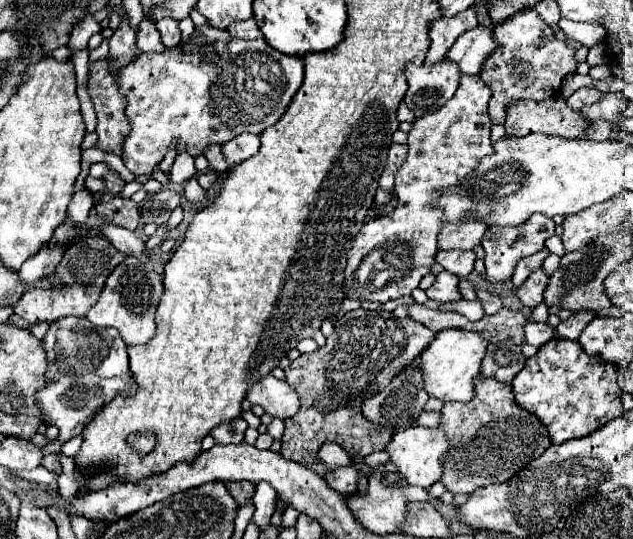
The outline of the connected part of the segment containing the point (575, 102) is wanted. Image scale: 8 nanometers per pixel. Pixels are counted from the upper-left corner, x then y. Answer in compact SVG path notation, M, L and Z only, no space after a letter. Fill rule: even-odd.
M581 88L577 92L573 92L569 98L567 98L567 104L571 110L579 112L583 106L589 106L589 104L595 104L603 98L603 94L595 88Z

